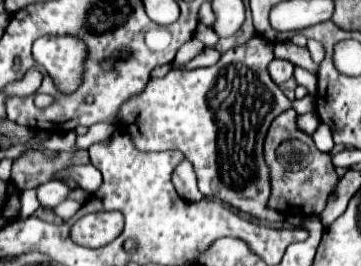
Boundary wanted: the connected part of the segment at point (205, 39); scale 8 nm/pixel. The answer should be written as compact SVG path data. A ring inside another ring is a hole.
M202 22L198 24L198 28L196 28L194 36L196 36L204 46L214 46L214 44L218 42L218 36L214 34L214 30L212 30L212 28L208 28L208 26L204 26Z

